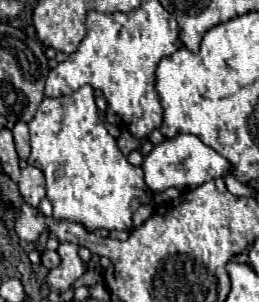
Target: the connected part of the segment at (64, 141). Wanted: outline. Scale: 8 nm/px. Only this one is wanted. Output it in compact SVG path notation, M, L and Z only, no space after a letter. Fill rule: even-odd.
M90 85L80 87L78 91L62 97L46 97L30 127L30 145L32 153L38 155L38 169L46 175L46 189L48 201L54 207L52 219L58 221L74 221L84 225L86 229L118 229L118 231L132 231L132 215L140 205L152 201L152 191L144 183L144 173L140 167L128 163L122 151L116 145L116 139L106 131L98 107L94 103L94 91Z

